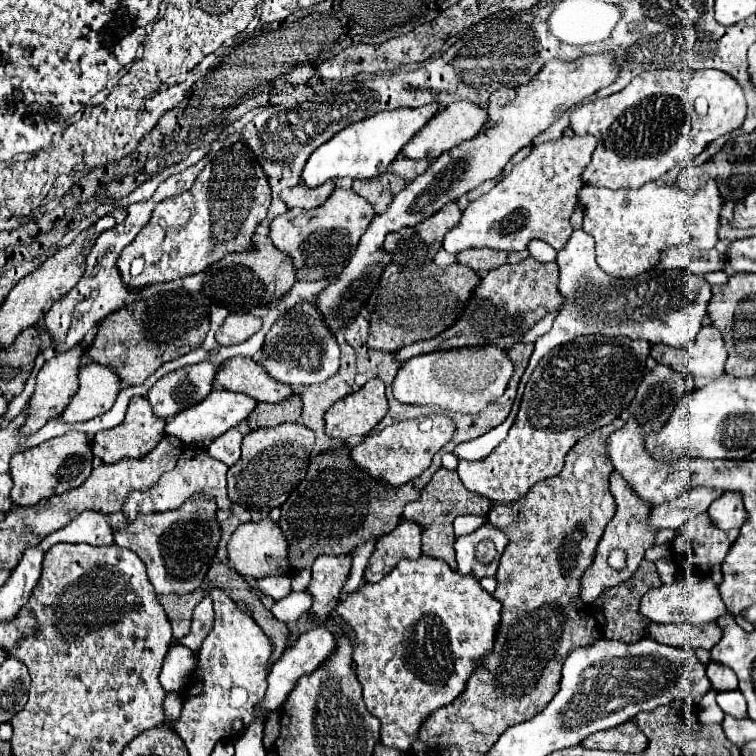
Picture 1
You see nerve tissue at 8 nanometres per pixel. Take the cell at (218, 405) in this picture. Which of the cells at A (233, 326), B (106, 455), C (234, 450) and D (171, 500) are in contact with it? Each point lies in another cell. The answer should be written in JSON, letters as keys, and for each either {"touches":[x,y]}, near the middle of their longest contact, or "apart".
{"A":"apart","B":{"touches":[164,427]},"C":{"touches":[219,436]},"D":{"touches":[196,447]}}

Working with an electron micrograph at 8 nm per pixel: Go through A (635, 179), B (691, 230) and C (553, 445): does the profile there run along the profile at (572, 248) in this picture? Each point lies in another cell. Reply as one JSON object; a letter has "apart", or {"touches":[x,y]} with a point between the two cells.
{"A":"apart","B":{"touches":[605,270]},"C":{"touches":[596,335]}}

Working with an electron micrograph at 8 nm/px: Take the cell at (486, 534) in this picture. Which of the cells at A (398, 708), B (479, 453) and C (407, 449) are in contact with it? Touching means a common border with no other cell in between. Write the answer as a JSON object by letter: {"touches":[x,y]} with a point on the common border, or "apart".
{"A":{"touches":[467,575]},"B":"apart","C":"apart"}

